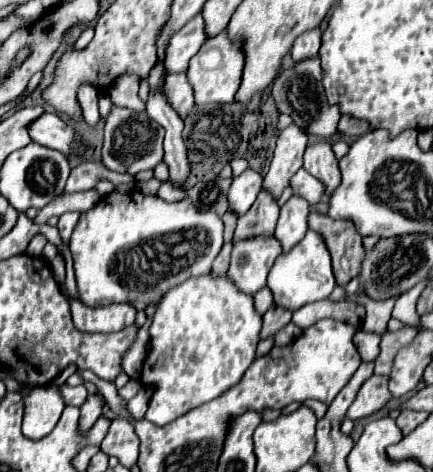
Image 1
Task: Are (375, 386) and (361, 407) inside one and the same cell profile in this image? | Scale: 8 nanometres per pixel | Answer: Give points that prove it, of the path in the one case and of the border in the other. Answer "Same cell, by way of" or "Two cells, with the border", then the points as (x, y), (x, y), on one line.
Same cell, by way of (373, 400)

